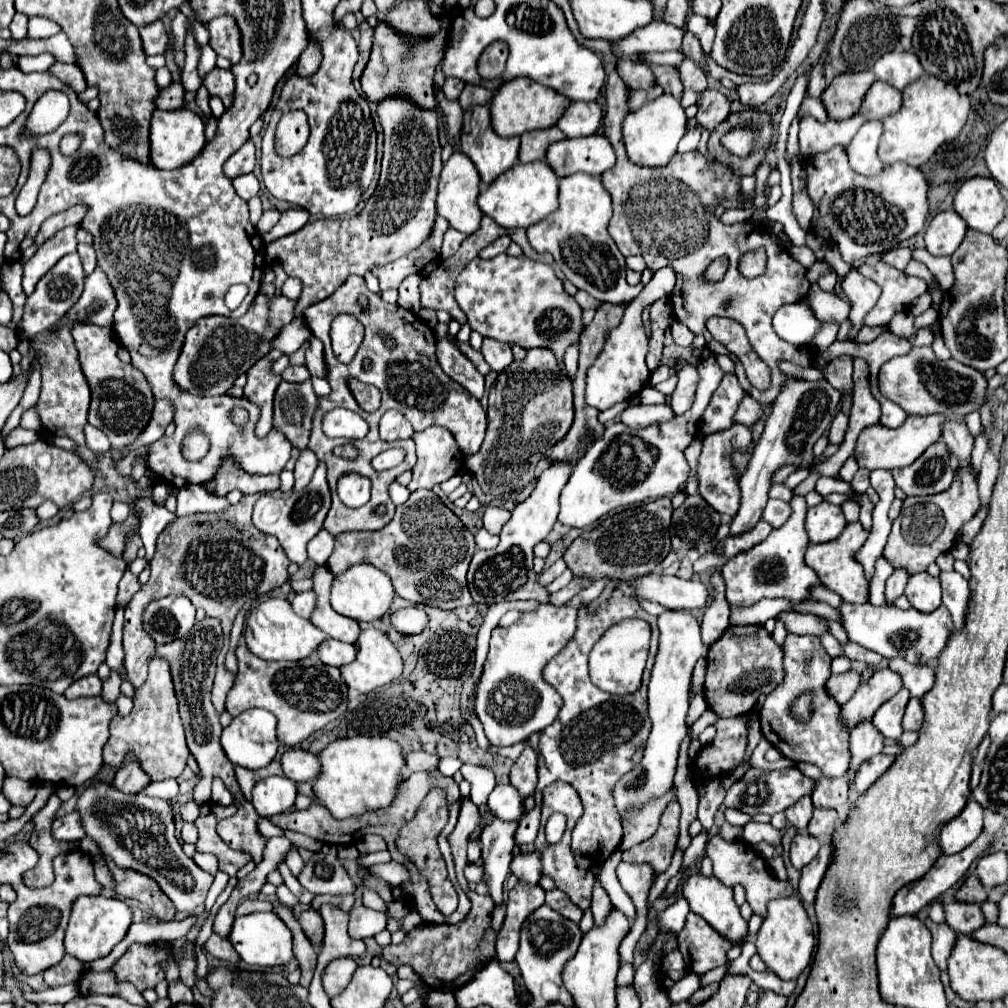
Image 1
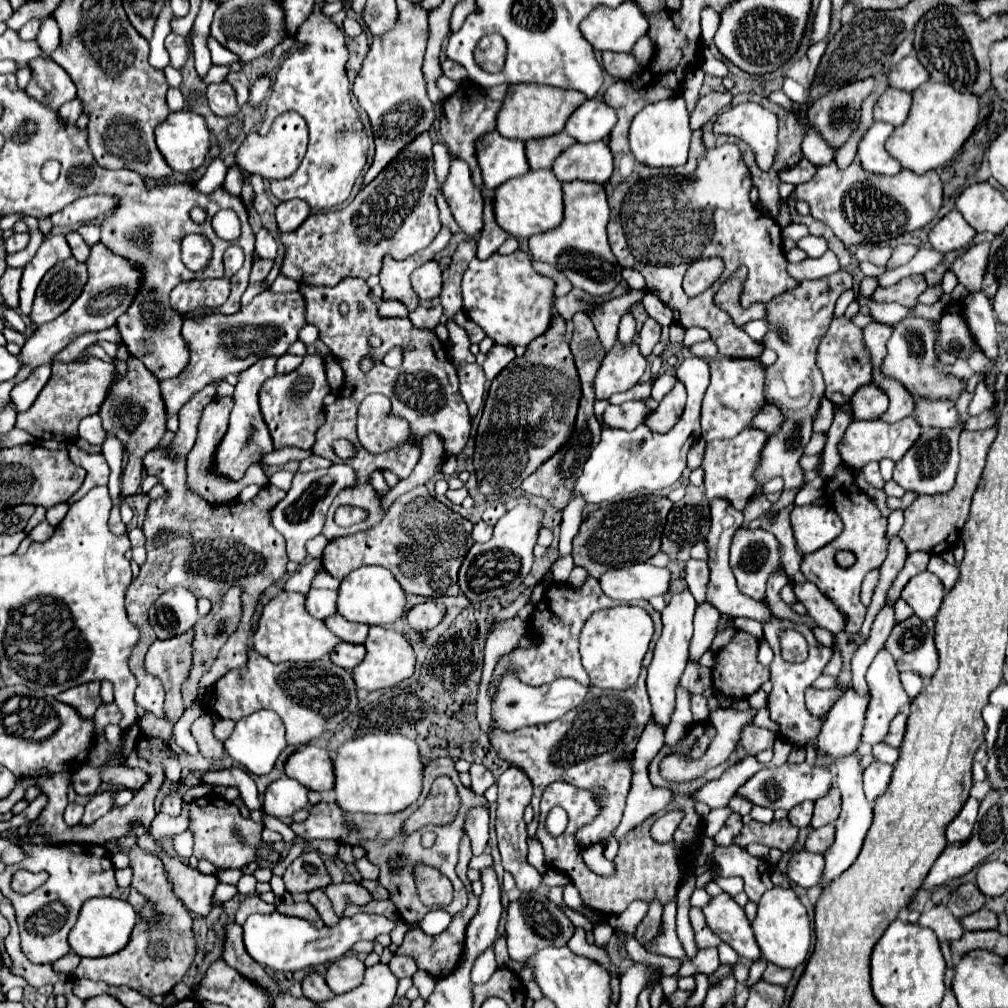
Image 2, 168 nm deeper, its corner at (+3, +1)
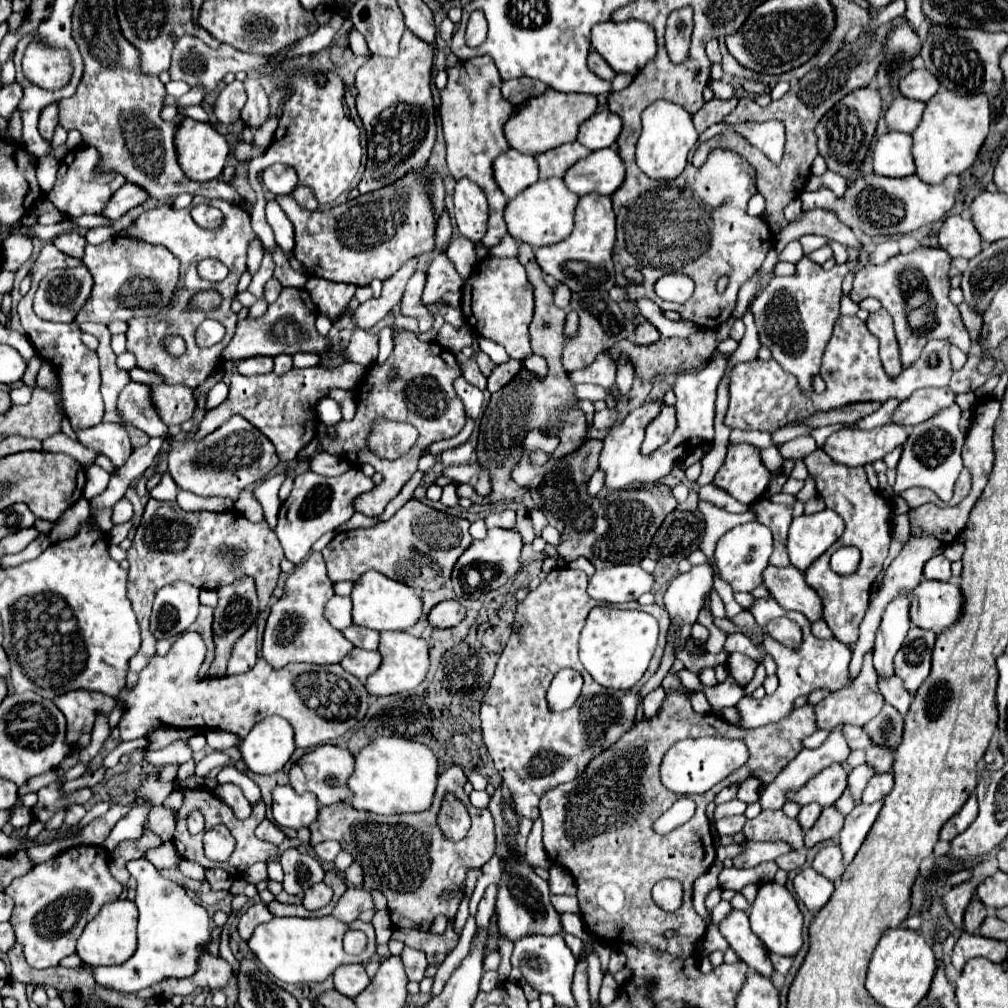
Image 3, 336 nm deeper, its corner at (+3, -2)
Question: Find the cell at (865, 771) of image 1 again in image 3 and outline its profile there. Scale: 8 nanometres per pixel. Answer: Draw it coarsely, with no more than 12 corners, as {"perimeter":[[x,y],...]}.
{"perimeter":[[892,773],[874,775],[864,803],[882,801],[894,787]]}

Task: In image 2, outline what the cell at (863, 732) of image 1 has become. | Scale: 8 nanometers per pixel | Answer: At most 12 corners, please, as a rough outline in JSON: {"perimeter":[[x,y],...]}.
{"perimeter":[[860,756],[836,762],[842,814],[824,854],[824,884],[860,854],[872,824]]}

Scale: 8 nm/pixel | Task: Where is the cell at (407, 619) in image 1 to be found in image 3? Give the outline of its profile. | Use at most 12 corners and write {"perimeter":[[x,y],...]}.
{"perimeter":[[442,601],[428,613],[428,625],[454,627],[464,619],[458,601]]}

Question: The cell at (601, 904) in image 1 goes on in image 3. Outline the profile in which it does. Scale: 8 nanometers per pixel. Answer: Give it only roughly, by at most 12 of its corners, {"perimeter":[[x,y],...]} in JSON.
{"perimeter":[[592,951],[586,955],[590,975],[592,1007],[598,1003],[602,983],[600,959]]}

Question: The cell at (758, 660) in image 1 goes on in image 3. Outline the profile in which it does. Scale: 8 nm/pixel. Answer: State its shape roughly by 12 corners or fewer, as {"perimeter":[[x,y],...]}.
{"perimeter":[[730,653],[728,673],[746,687],[756,671],[756,661],[742,653]]}

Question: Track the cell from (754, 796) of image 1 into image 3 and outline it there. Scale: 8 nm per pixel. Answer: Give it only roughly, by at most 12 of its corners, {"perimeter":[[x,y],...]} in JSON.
{"perimeter":[[834,763],[786,799],[828,807],[846,789],[846,771]]}

